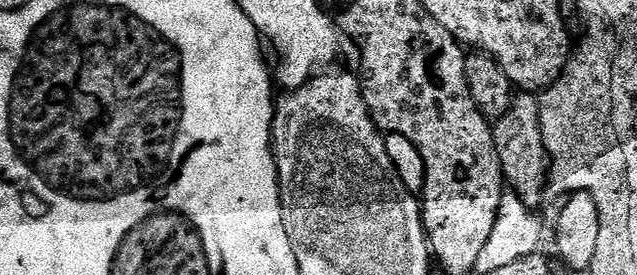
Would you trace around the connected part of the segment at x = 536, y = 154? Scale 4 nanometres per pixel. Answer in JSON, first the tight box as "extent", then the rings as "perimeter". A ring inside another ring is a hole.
{"extent":[492,91,551,210],"perimeter":[[[518,91],[513,97],[509,109],[492,125],[493,129],[493,141],[497,147],[497,153],[499,154],[499,162],[501,163],[501,169],[505,175],[506,185],[518,196],[516,199],[520,201],[522,205],[526,204],[527,207],[533,208],[529,210],[537,210],[537,207],[541,204],[541,199],[545,196],[545,184],[547,188],[547,177],[551,172],[551,164],[547,159],[547,153],[545,151],[545,143],[543,142],[543,134],[541,133],[541,105],[538,97],[532,92]]]}

